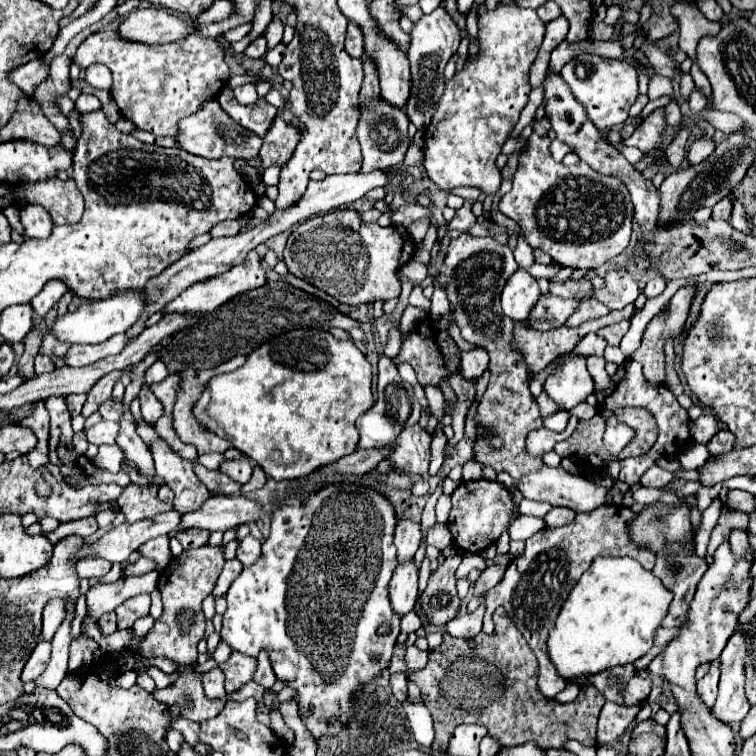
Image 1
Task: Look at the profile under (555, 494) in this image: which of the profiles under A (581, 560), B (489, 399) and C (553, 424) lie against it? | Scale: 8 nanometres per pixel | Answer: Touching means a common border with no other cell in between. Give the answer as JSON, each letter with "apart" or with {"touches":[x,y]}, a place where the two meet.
{"A":{"touches":[591,512]},"B":{"touches":[529,473]},"C":"apart"}

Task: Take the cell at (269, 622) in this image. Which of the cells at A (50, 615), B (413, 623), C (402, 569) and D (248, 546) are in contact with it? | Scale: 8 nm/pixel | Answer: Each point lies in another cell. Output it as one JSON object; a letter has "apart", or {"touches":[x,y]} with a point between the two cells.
{"A":"apart","B":{"touches":[400,624]},"C":{"touches":[388,593]},"D":{"touches":[257,559]}}

